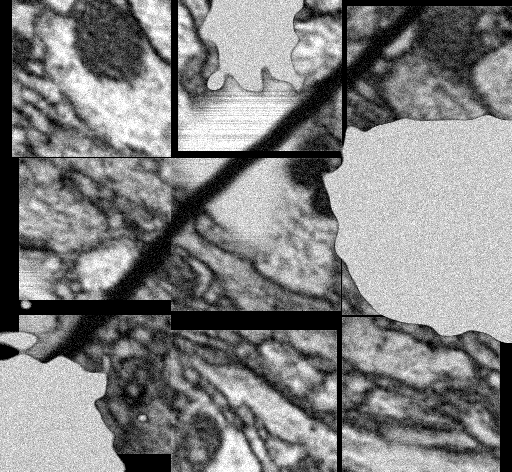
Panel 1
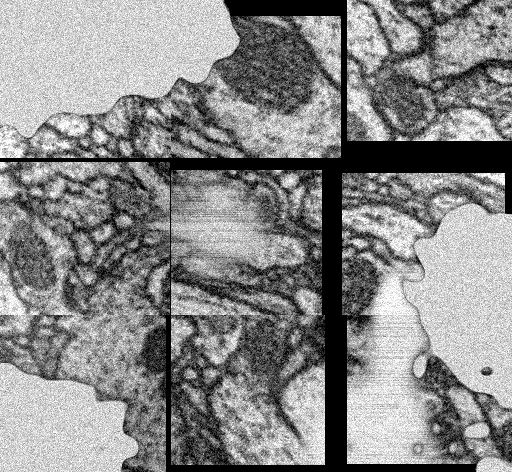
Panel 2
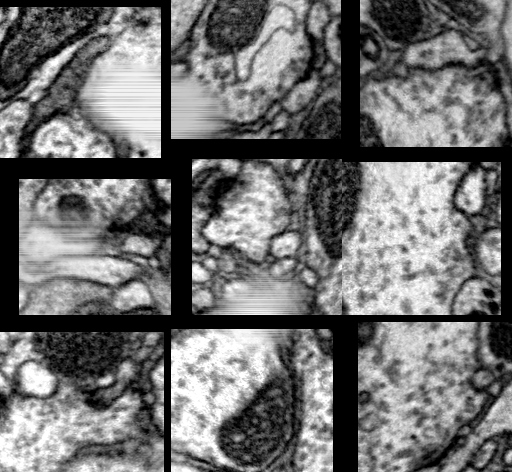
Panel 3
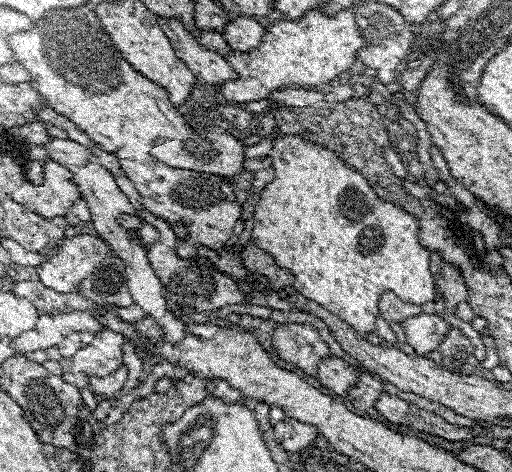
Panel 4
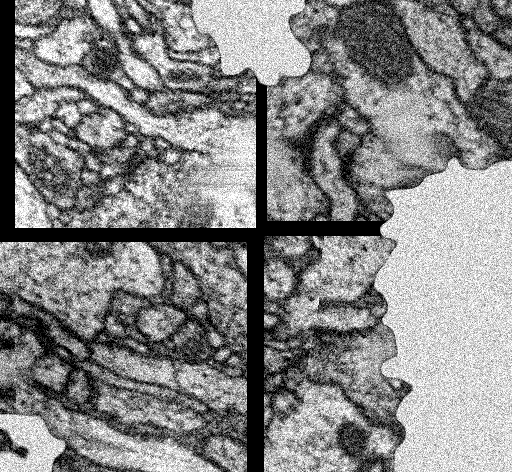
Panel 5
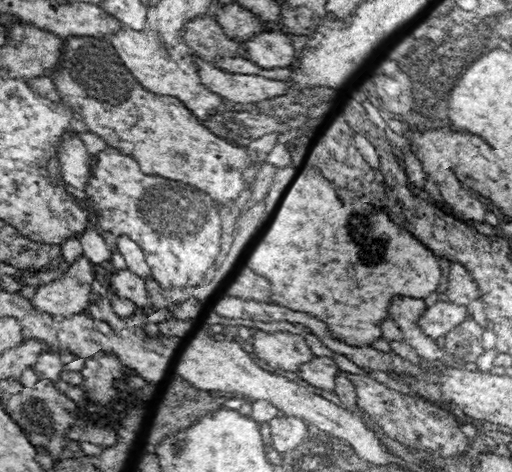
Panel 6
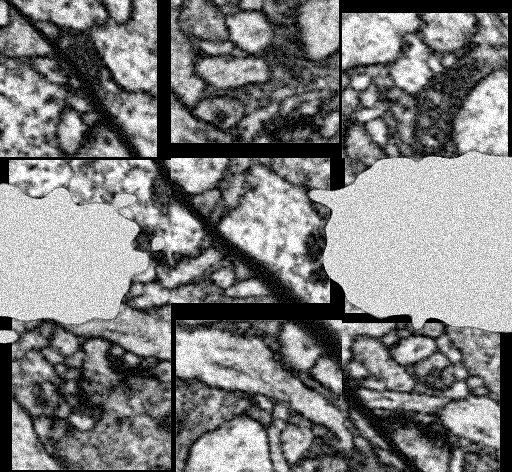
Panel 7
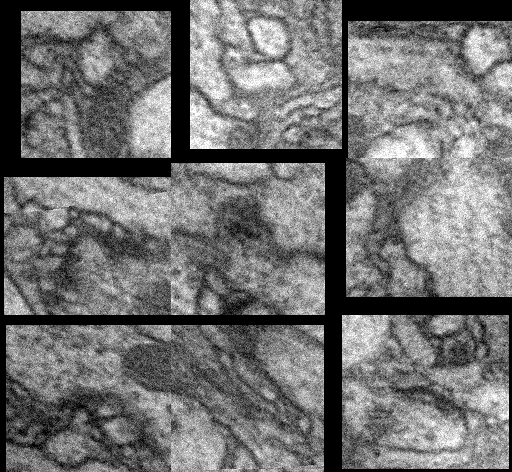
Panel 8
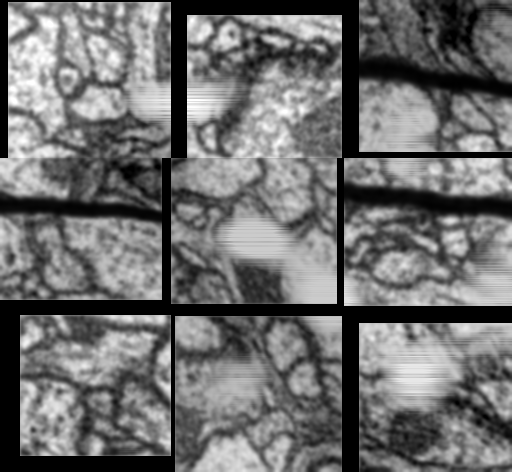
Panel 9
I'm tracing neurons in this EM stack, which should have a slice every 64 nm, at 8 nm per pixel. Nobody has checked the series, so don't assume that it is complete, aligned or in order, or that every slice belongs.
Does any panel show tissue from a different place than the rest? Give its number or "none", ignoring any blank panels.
3

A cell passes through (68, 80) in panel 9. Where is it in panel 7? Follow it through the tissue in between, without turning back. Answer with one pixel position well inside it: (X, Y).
(206, 48)

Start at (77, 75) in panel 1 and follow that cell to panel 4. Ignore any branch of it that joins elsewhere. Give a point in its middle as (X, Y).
(77, 68)

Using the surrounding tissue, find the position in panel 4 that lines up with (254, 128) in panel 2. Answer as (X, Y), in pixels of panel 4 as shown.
(68, 104)

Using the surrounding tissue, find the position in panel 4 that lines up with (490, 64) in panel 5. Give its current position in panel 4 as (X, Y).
(200, 75)

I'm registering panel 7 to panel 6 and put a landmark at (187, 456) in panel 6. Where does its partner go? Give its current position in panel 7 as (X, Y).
(208, 459)

